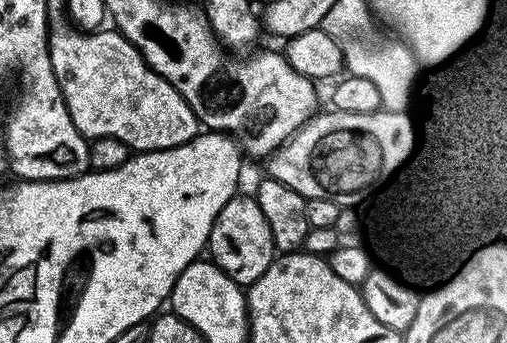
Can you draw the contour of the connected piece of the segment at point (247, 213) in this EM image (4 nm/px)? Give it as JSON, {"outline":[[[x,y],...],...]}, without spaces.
{"outline":[[[235,193],[220,209],[216,221],[210,230],[208,244],[209,258],[224,274],[232,277],[240,285],[249,285],[256,282],[268,269],[268,265],[276,258],[272,231],[268,229],[268,221],[264,213],[260,213],[260,205],[253,194],[242,195]]]}

